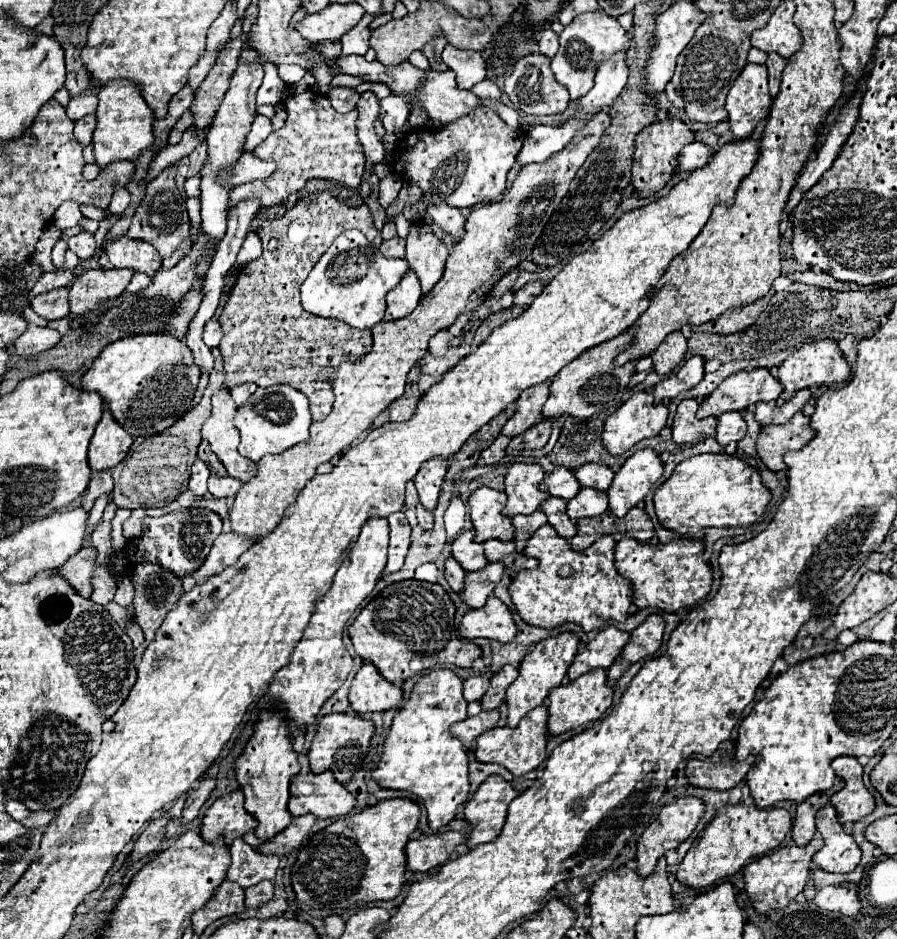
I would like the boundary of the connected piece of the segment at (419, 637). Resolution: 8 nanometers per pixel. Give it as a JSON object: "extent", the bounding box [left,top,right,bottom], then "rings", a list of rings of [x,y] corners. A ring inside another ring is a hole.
{"extent":[350,579,482,687],"rings":[[[416,579],[392,583],[360,611],[350,625],[350,637],[356,653],[364,661],[374,663],[384,679],[402,687],[406,679],[428,671],[438,663],[472,667],[472,663],[482,657],[478,645],[456,635],[454,613],[456,607],[450,595],[438,583]]]}

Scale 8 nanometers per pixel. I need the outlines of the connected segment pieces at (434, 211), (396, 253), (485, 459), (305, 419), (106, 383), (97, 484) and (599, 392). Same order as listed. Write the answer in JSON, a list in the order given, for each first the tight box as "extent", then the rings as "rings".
[{"extent":[428,203,466,243],"rings":[[[446,203],[428,205],[428,219],[434,225],[438,225],[444,231],[444,235],[448,235],[450,239],[454,239],[454,243],[458,239],[462,239],[466,217],[458,209],[454,209],[454,207],[446,205]]]},{"extent":[380,237,406,257],"rings":[[[392,237],[392,239],[388,239],[388,241],[384,241],[382,245],[380,245],[380,253],[384,255],[384,257],[404,257],[404,253],[406,253],[406,243],[404,243],[404,239],[402,237]]]},{"extent":[480,435,510,465],"rings":[[[498,435],[496,441],[494,441],[488,449],[482,451],[482,455],[480,455],[480,463],[484,463],[484,465],[494,465],[494,463],[498,463],[498,461],[504,457],[504,449],[506,449],[508,441],[510,441],[508,437]]]},{"extent":[234,385,312,463],"rings":[[[272,385],[266,389],[258,387],[252,393],[250,401],[238,409],[234,423],[240,431],[240,455],[258,463],[266,453],[282,453],[306,441],[308,429],[312,425],[312,415],[306,395],[302,395],[290,385]]]},{"extent":[82,333,198,437],"rings":[[[150,333],[124,337],[102,349],[90,371],[82,377],[82,389],[100,393],[114,419],[132,437],[140,437],[160,433],[182,419],[192,407],[198,377],[198,365],[184,341],[172,335]]]},{"extent":[82,471,114,509],"rings":[[[96,471],[96,473],[92,473],[92,479],[90,479],[90,485],[88,485],[86,497],[82,501],[82,507],[90,509],[94,505],[96,497],[100,497],[106,491],[112,491],[112,481],[114,481],[112,471]]]},{"extent":[540,333,634,419],"rings":[[[622,333],[606,343],[600,343],[598,347],[592,347],[590,351],[578,355],[578,359],[570,361],[562,371],[552,379],[550,395],[546,403],[542,405],[540,419],[556,419],[560,415],[574,415],[574,417],[592,417],[602,411],[608,411],[616,407],[622,401],[622,395],[626,391],[626,385],[630,377],[634,375],[634,361],[616,367],[614,357],[628,349],[632,343],[630,333]]]}]

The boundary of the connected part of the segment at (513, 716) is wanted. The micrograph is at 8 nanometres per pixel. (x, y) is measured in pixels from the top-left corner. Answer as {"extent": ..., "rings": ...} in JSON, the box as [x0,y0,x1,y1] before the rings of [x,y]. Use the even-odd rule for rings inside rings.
{"extent":[506,631,578,727],"rings":[[[564,631],[564,633],[558,633],[554,637],[548,637],[548,639],[542,639],[534,645],[534,649],[522,659],[520,663],[520,675],[518,679],[508,687],[506,691],[506,705],[508,705],[508,725],[510,727],[516,727],[518,721],[534,707],[542,705],[550,693],[550,689],[558,687],[570,667],[570,663],[574,661],[576,657],[576,651],[578,651],[578,637],[576,633],[570,633],[570,631]]]}

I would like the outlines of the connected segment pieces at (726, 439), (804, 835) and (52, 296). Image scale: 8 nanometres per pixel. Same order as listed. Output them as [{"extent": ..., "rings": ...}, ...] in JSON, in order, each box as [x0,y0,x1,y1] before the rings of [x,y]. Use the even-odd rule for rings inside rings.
[{"extent":[716,411,748,445],"rings":[[[730,411],[730,413],[722,413],[718,417],[718,427],[716,427],[716,441],[720,445],[728,445],[730,441],[740,441],[746,435],[748,427],[746,421],[742,419],[740,413]]]},{"extent":[792,799,818,845],"rings":[[[808,799],[798,805],[796,819],[794,819],[794,825],[792,825],[792,839],[794,839],[796,845],[806,845],[814,837],[814,833],[816,833],[816,825],[814,825],[816,813],[818,813],[818,805],[810,803]]]},{"extent":[32,287,70,319],"rings":[[[68,287],[52,289],[48,293],[42,293],[32,299],[32,309],[44,317],[44,319],[62,319],[70,315],[70,303],[68,303]]]}]

